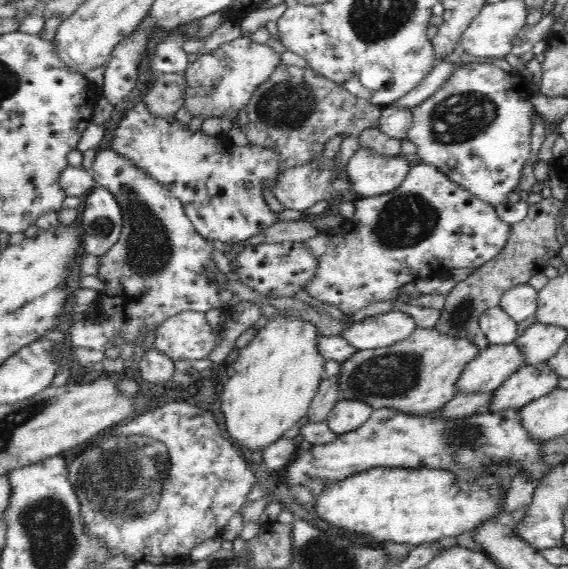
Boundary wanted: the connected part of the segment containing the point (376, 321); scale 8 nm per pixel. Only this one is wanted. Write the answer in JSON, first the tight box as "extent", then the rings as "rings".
{"extent":[341,309,416,351],"rings":[[[396,309],[354,321],[341,335],[357,351],[371,350],[404,341],[415,328],[416,323],[412,316]]]}

